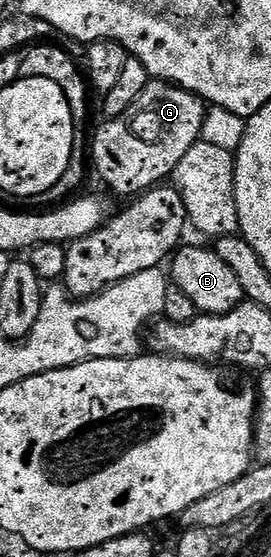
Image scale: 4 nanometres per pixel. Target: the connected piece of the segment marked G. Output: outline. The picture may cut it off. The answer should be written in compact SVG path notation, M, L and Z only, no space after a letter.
M149 79L146 90L138 94L138 99L134 101L134 106L130 106L130 110L126 110L120 116L105 119L105 124L97 132L95 129L90 140L95 175L98 174L104 179L104 184L110 191L117 192L120 196L128 196L127 198L135 198L148 189L157 187L171 177L178 162L185 157L196 141L201 139L205 113L205 101L192 92L166 80Z

